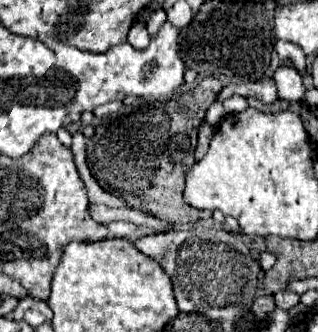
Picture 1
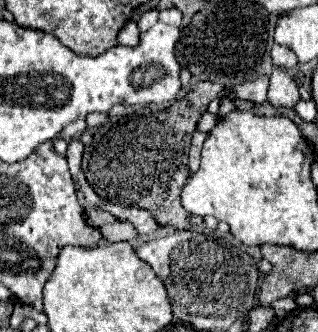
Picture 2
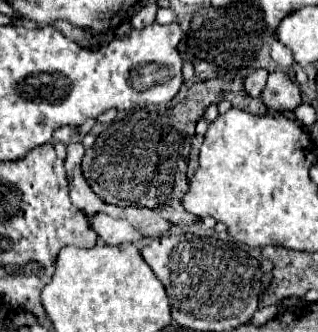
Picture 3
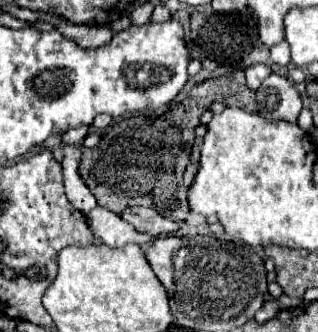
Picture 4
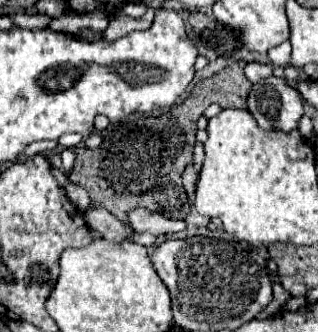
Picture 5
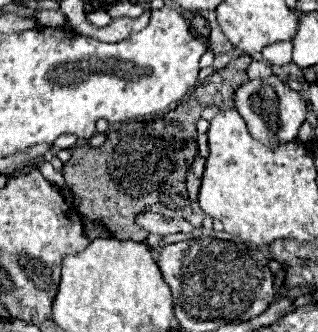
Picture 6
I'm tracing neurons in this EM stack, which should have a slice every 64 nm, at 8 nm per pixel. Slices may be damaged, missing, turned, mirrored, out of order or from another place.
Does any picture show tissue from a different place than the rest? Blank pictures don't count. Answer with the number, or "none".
none

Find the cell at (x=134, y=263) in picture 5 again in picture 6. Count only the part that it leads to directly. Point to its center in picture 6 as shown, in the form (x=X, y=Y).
(x=112, y=294)

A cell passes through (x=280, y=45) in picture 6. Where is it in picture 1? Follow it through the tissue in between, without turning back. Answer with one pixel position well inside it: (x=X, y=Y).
(x=290, y=54)

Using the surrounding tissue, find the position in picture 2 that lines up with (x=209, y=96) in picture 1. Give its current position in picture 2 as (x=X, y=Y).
(x=204, y=101)

